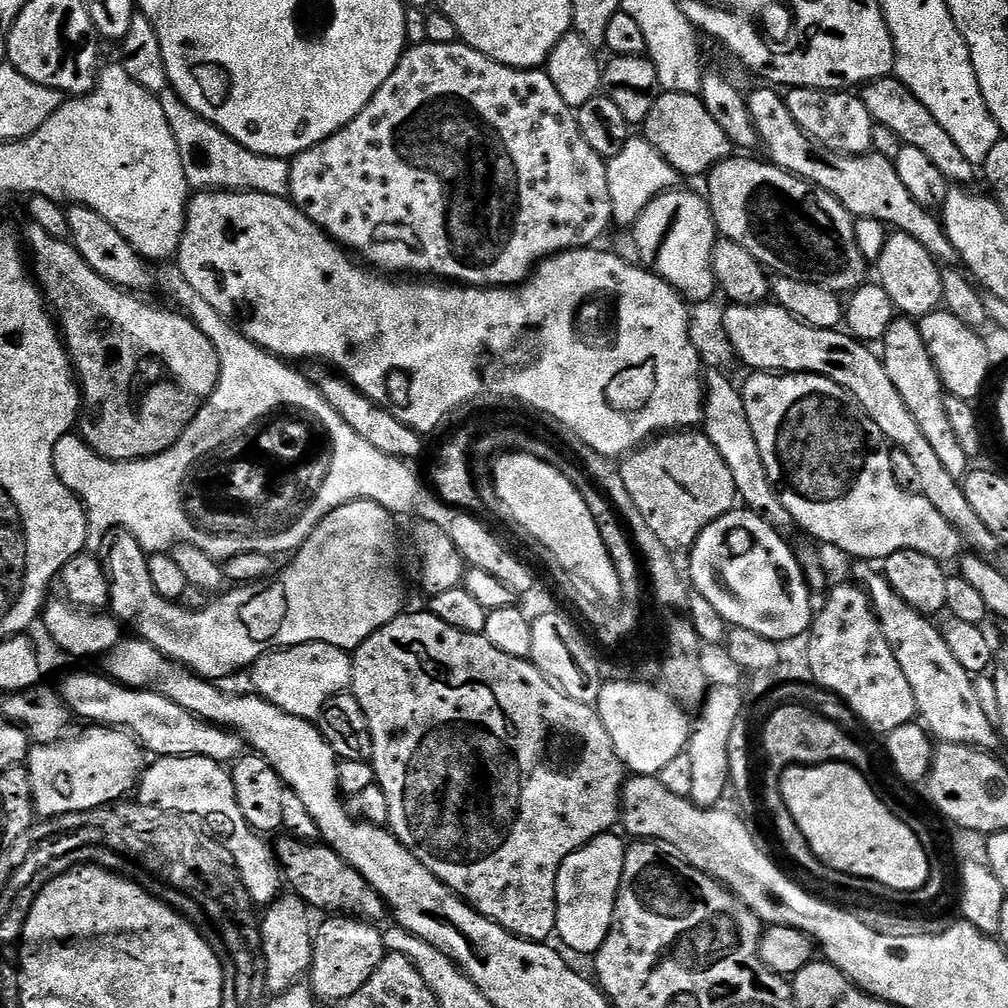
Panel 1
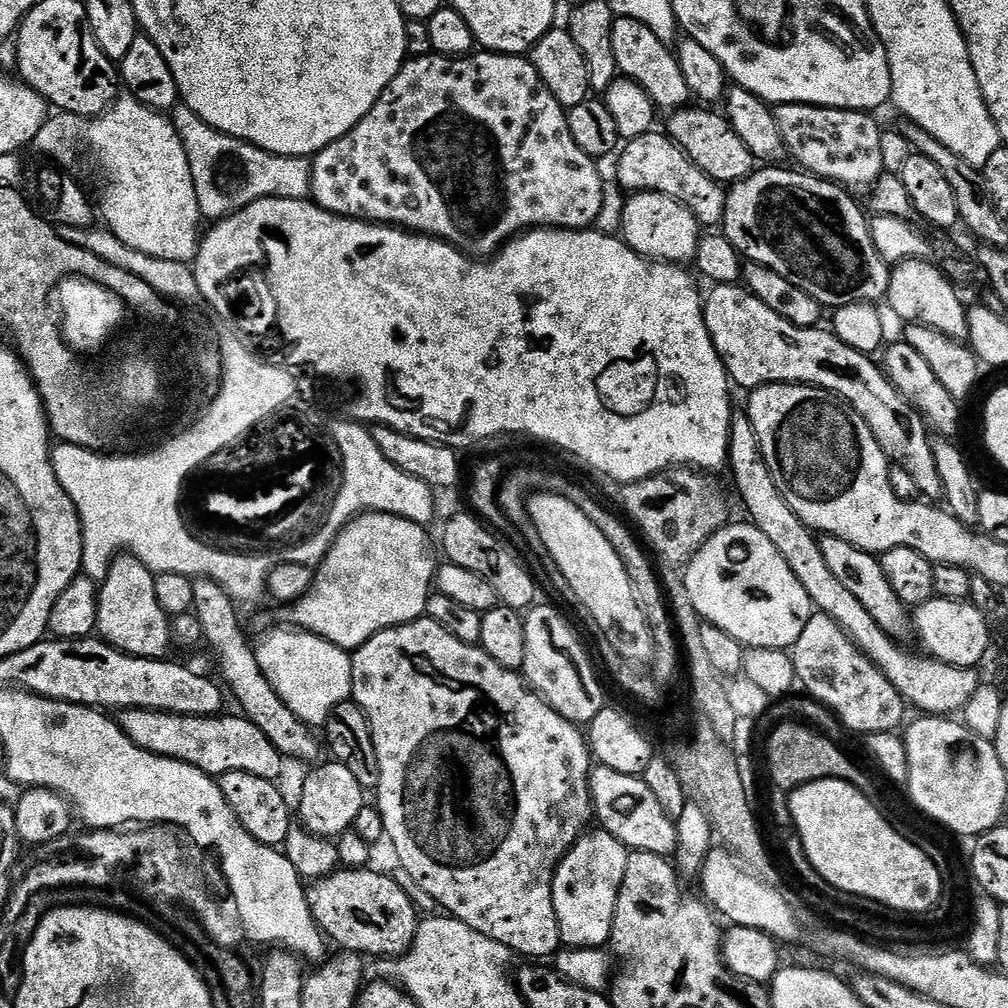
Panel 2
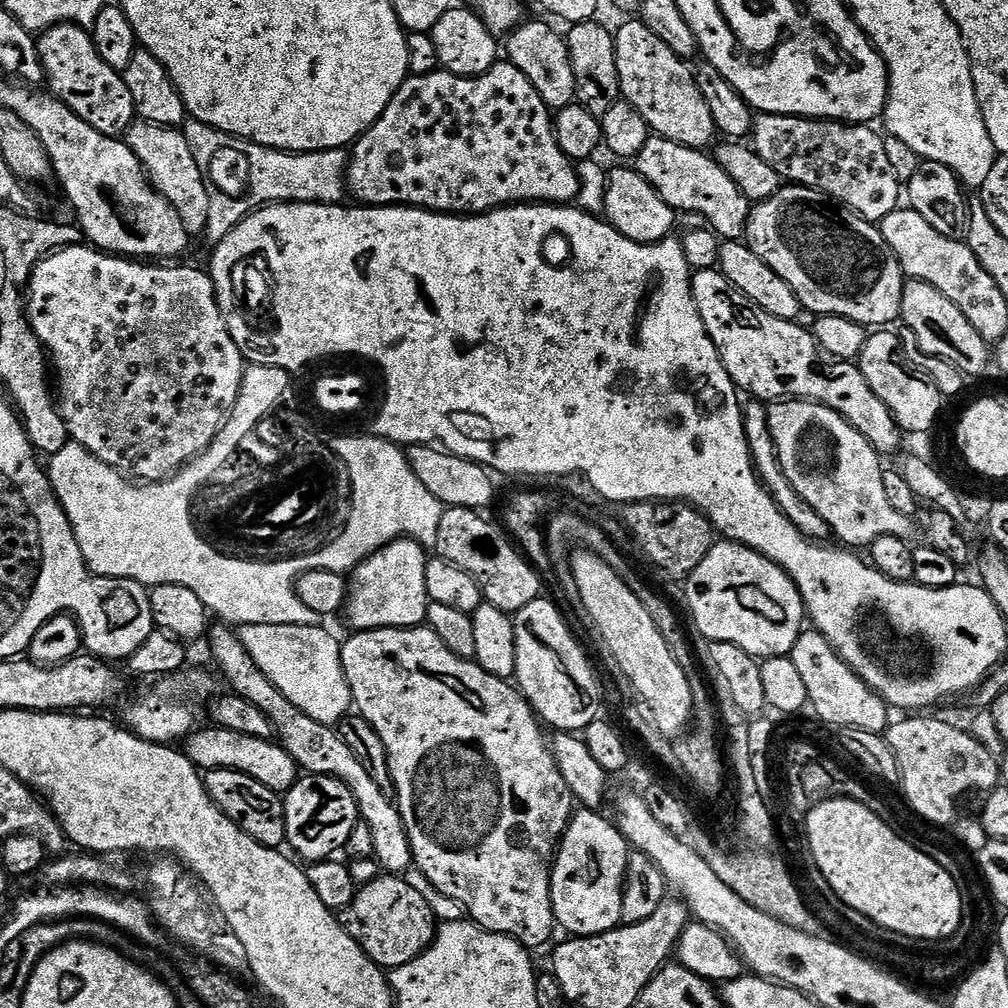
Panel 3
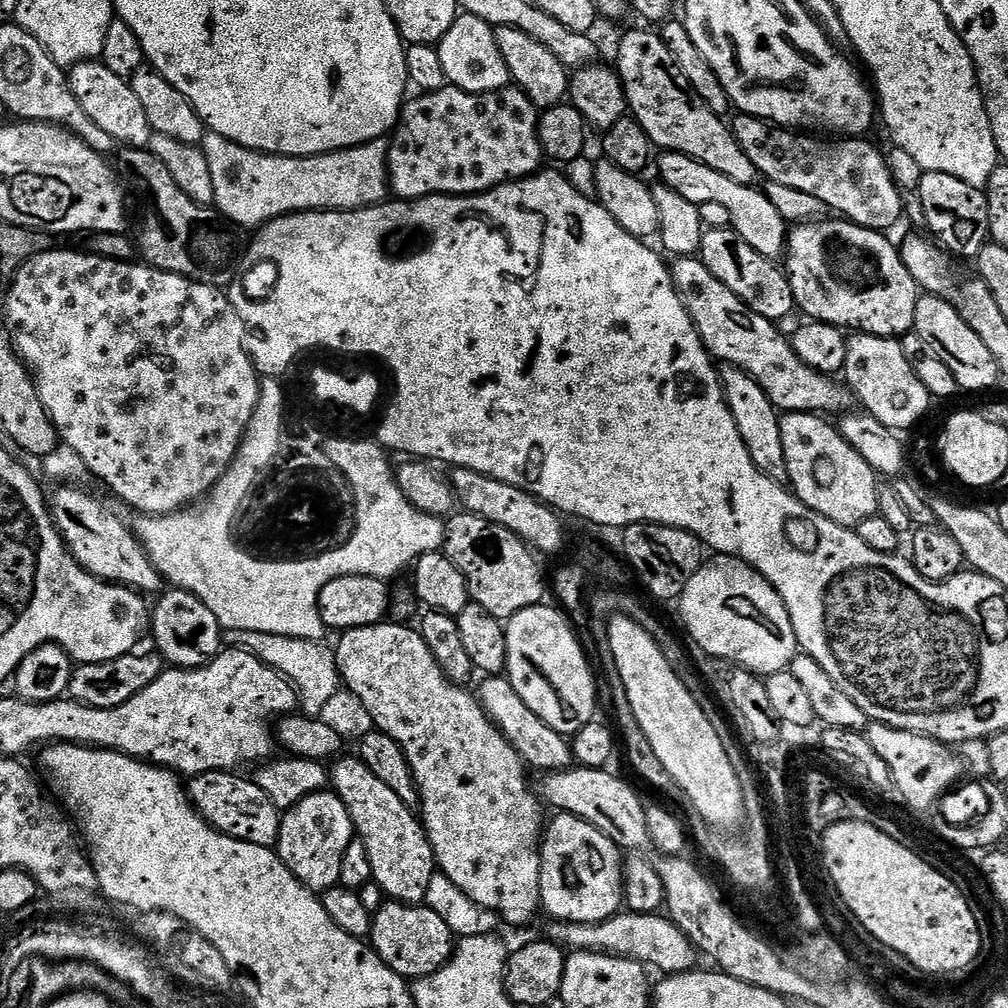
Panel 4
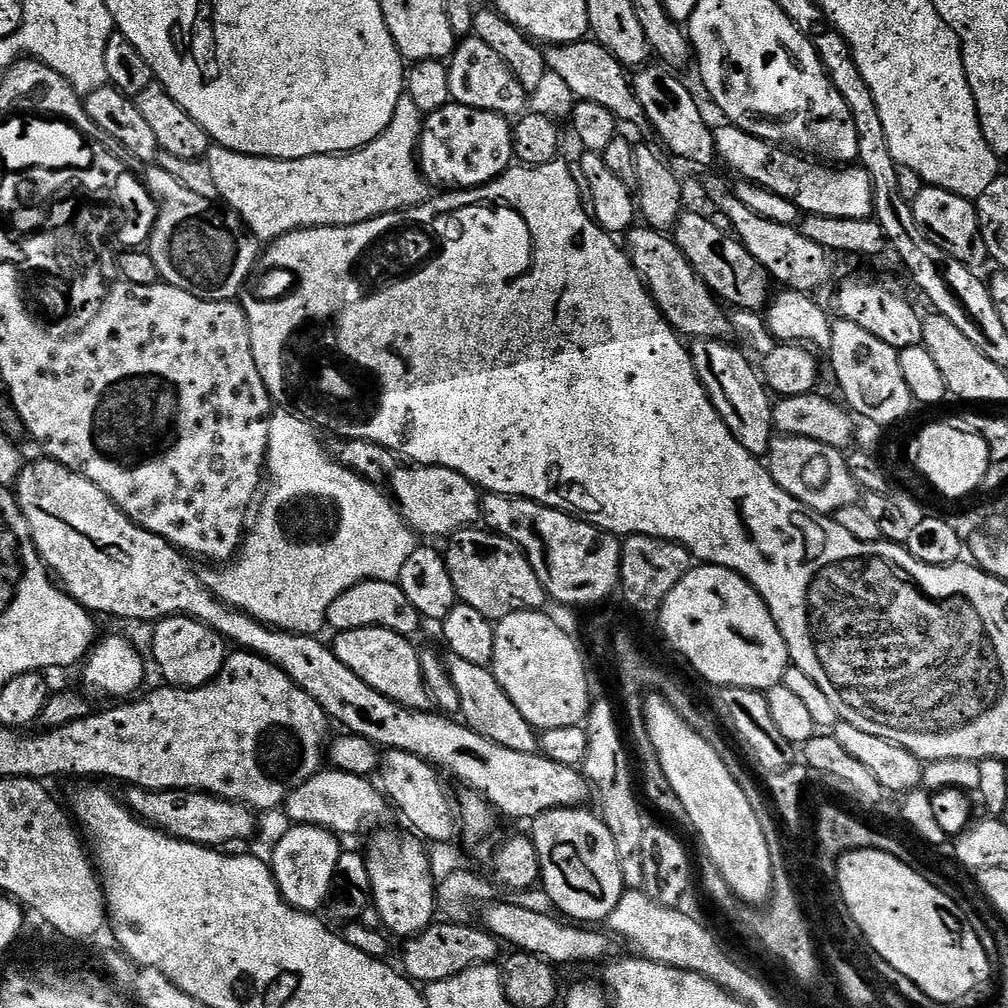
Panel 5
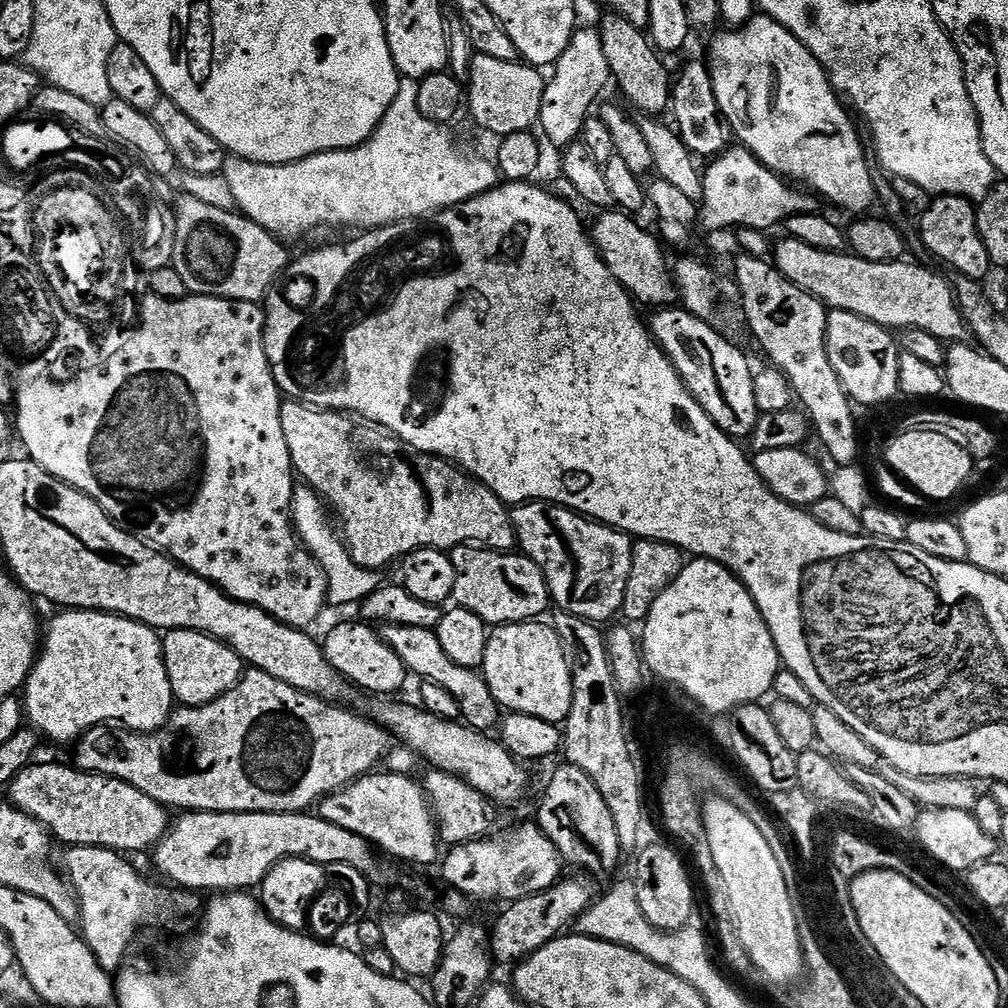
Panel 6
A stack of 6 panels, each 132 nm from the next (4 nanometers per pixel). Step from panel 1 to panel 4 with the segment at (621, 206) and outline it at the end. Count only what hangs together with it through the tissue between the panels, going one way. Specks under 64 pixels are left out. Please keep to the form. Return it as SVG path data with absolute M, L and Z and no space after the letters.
M665 151L660 160L659 183L664 184L670 190L682 194L686 202L694 202L696 205L708 202L716 202L725 209L730 218L730 227L733 232L740 235L758 254L766 259L776 262L786 252L786 221L778 210L774 210L774 204L770 202L767 193L759 187L739 184L726 174L718 174L718 170L710 170L702 162L690 158L681 152Z

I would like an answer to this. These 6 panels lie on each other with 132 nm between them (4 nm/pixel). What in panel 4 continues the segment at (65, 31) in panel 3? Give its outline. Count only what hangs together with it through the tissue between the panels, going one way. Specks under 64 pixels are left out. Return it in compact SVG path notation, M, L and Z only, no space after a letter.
M103 62L74 64L67 77L74 98L78 98L78 106L82 106L94 126L106 130L106 134L110 134L117 145L131 146L136 150L147 149L154 133L150 122L146 122L146 110L142 110L131 83L125 77L114 74L114 70L110 70Z

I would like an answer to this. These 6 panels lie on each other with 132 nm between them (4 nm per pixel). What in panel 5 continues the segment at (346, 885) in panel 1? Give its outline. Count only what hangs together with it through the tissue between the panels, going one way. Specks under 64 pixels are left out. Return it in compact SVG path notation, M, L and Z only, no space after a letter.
M436 922L419 935L409 937L405 941L406 946L402 956L405 975L415 983L427 986L434 982L445 981L446 978L472 968L477 963L487 964L497 961L501 948L499 941L485 929L473 926L469 923Z

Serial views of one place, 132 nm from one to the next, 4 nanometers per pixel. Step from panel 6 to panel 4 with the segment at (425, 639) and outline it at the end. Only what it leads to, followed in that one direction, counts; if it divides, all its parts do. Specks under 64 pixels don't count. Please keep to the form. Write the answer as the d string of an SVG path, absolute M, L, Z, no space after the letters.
M503 675L490 676L481 679L478 699L480 705L484 707L484 713L488 719L495 724L496 728L504 737L508 739L510 746L519 754L521 760L529 769L541 768L541 773L551 774L563 772L573 767L574 757L572 745L559 732L555 732L522 698L518 698L516 691L512 689L512 684Z

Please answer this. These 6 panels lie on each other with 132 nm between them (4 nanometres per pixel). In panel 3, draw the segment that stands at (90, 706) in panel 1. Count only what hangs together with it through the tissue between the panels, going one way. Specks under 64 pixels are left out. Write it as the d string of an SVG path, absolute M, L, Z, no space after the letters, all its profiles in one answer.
M215 726L202 728L193 731L186 740L186 745L188 744L186 755L197 768L201 770L229 768L235 772L246 774L250 778L262 782L262 786L281 794L289 792L296 784L298 769L294 758L290 758L288 751L279 742L250 738L250 734L238 734L234 730Z

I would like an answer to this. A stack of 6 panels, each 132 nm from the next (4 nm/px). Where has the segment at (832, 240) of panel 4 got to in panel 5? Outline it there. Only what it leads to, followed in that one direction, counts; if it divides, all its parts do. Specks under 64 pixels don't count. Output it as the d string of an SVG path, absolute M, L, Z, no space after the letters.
M856 276L848 280L840 288L836 296L836 313L841 320L849 320L862 330L874 334L874 338L882 338L886 346L894 349L906 346L918 346L924 342L924 321L921 313L912 309L912 304L904 296L891 292L884 284L876 280L867 280L864 276Z

